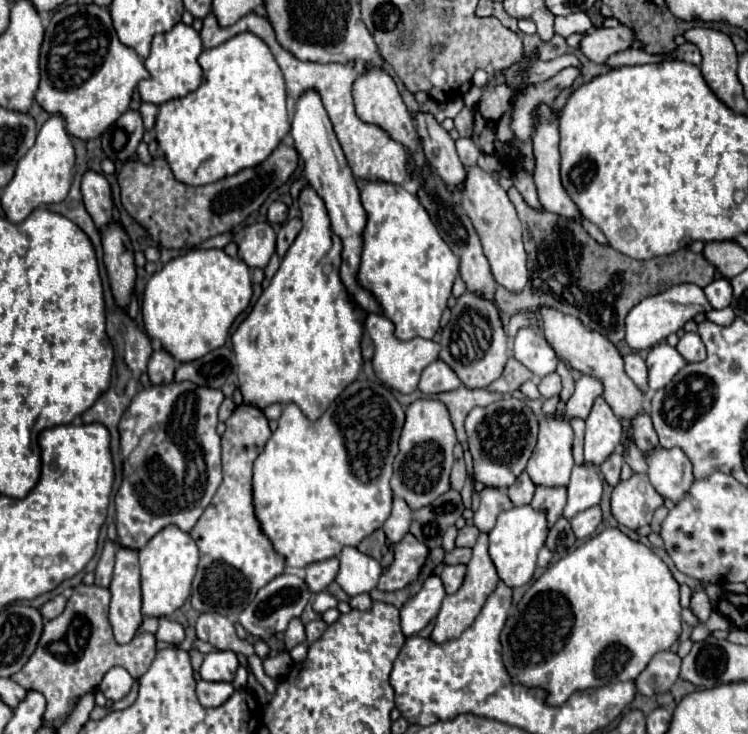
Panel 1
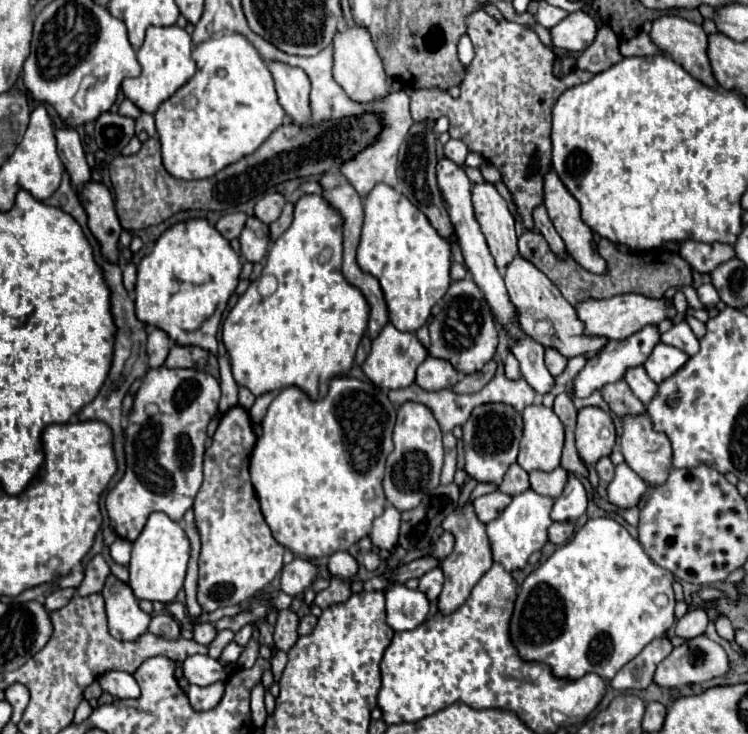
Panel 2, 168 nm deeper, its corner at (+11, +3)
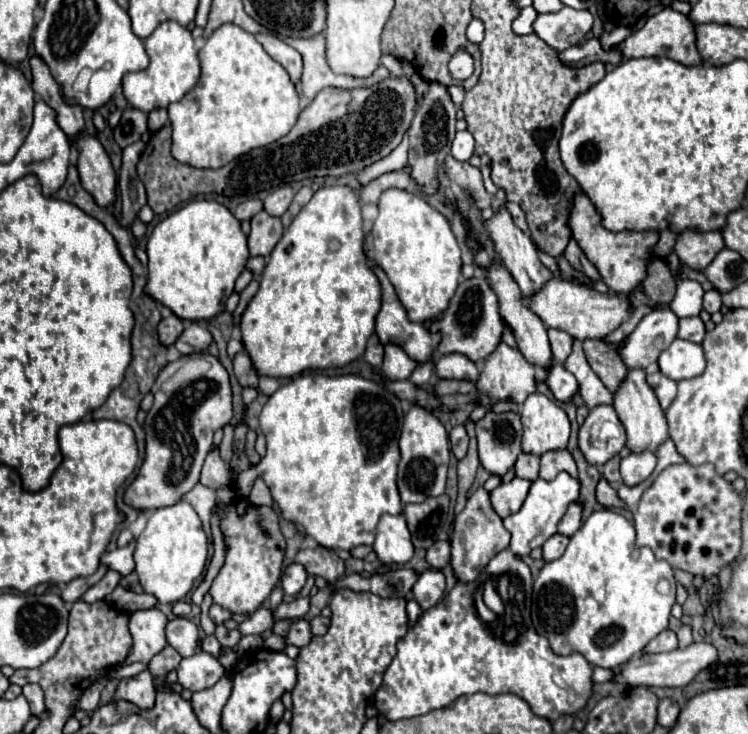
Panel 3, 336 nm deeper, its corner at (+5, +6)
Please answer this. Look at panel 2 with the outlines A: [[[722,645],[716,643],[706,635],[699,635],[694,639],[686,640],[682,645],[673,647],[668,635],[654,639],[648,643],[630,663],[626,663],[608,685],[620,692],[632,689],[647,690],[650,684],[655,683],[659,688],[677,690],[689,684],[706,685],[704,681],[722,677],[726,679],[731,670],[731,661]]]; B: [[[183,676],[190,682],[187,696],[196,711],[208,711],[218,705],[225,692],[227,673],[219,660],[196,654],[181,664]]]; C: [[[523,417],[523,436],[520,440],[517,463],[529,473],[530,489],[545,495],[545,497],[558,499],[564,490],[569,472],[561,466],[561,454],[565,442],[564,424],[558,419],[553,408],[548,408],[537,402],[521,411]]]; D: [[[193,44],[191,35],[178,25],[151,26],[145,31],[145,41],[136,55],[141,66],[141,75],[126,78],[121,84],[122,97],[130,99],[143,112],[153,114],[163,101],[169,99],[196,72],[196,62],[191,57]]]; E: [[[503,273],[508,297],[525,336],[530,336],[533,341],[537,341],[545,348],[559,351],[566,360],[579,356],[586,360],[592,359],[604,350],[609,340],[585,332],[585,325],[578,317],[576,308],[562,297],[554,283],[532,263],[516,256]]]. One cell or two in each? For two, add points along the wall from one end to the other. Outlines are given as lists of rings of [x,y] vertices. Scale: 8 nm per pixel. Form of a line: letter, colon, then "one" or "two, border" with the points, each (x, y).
A: two, border (673, 647), (655, 669), (653, 682)
B: two, border (224, 680), (216, 680), (206, 686), (190, 684)
C: two, border (560, 466), (550, 472), (532, 470), (529, 473)
D: one
E: one

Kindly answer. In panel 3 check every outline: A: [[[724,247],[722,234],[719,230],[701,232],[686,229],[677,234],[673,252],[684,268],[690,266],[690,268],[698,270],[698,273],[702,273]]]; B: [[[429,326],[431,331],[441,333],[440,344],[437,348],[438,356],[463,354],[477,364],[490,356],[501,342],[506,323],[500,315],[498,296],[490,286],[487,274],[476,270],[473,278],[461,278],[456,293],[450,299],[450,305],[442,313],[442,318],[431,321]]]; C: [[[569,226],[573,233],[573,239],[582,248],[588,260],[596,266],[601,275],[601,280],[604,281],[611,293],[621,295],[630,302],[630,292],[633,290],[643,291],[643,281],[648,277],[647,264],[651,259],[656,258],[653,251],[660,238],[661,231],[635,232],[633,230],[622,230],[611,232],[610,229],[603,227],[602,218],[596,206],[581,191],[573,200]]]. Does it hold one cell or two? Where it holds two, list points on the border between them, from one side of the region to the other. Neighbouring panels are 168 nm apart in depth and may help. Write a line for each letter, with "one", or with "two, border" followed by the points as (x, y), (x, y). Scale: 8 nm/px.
A: one
B: one
C: one

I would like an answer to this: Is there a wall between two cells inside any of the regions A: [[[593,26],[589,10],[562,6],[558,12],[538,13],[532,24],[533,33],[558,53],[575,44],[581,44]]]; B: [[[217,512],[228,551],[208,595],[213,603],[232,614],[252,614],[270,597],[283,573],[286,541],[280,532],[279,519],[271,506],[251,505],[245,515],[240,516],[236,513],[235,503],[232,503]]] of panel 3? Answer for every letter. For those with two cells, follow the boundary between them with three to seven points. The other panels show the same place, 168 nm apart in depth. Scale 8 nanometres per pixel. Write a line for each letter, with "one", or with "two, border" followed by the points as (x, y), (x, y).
A: one
B: one

